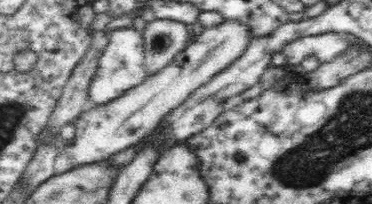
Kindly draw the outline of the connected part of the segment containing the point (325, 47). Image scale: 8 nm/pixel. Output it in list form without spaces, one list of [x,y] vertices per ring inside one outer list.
[[[326,32],[297,38],[297,40],[289,42],[281,52],[287,56],[288,65],[300,65],[300,62],[309,56],[315,56],[320,64],[323,64],[339,58],[339,54],[340,56],[347,54],[349,43],[337,32]]]

